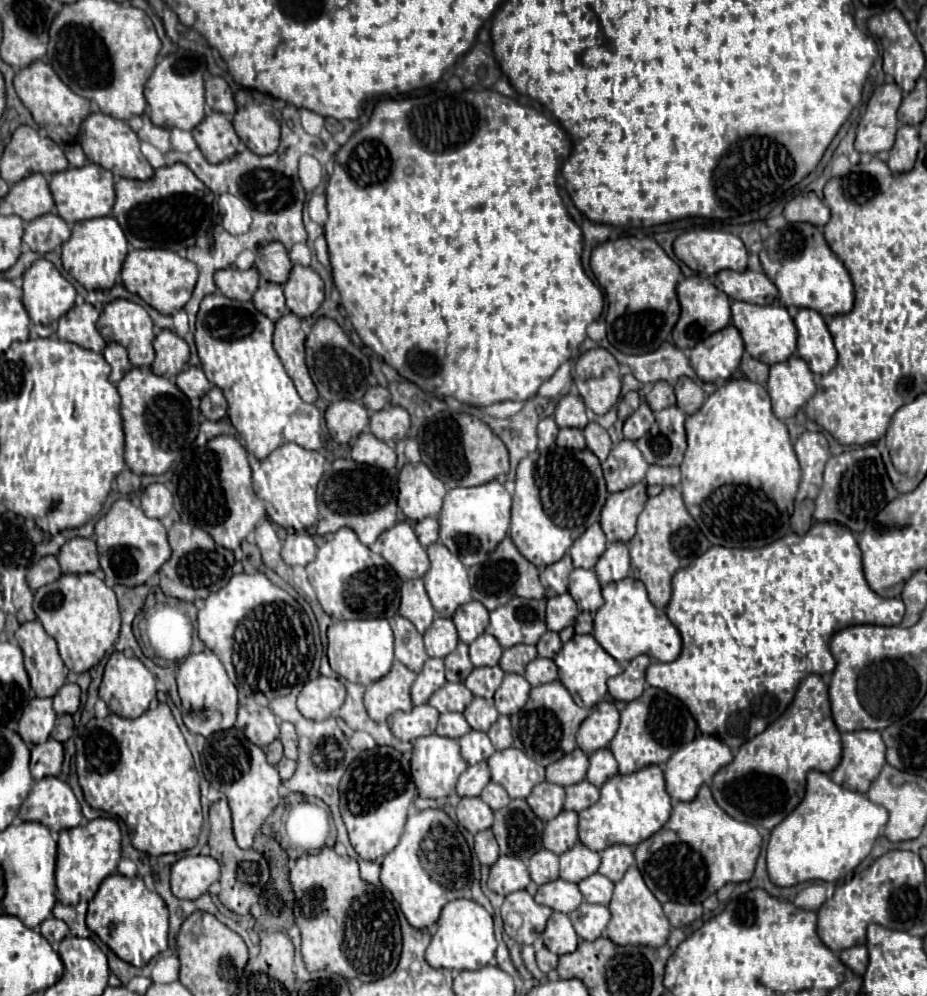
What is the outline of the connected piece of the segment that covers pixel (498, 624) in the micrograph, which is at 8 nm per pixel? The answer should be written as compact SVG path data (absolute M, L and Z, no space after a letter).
M516 596L506 606L490 612L490 624L486 632L496 636L502 648L516 644L536 644L546 632L544 610L546 598L528 600Z

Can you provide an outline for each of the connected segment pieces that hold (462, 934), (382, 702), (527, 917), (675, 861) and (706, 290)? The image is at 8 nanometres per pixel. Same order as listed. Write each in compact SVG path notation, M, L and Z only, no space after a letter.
M458 898L442 908L438 928L432 936L430 946L426 948L426 962L434 968L476 970L482 968L484 964L490 964L494 960L494 952L496 952L496 938L490 912L486 912L484 906L480 906L474 900Z
M394 662L390 674L372 682L364 694L364 706L374 722L386 722L394 712L410 712L410 686L416 674L408 670L402 662Z
M526 890L508 894L502 904L504 930L514 942L522 946L534 944L542 936L550 914L552 910L548 906L536 904Z
M704 784L692 802L676 802L672 808L670 820L648 840L640 842L634 850L636 854L636 866L640 868L644 882L652 892L656 892L656 898L664 902L680 902L680 904L692 904L692 902L704 902L710 894L714 894L718 888L722 888L728 882L744 882L750 880L756 868L756 860L760 856L762 848L762 836L756 830L756 826L748 822L738 822L730 818L712 798L710 788Z
M694 274L690 278L684 278L678 284L678 300L682 306L680 320L676 322L676 328L672 330L672 340L678 348L692 348L700 340L708 338L712 332L718 332L720 328L726 328L732 320L730 314L730 298L724 296L706 276Z

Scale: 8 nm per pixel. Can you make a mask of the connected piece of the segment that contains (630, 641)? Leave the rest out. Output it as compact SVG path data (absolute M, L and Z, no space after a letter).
M624 578L610 582L602 588L604 606L594 614L594 638L598 644L618 662L630 662L632 658L646 654L660 662L672 662L682 650L682 638L678 628L668 620L664 610L658 610L650 600L646 586L636 578Z

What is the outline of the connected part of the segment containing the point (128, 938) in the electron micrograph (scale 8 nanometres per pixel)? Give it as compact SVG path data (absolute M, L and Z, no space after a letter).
M120 874L108 876L88 904L86 924L104 944L132 966L146 966L156 954L168 948L168 908L164 900L154 890L148 890L140 878Z

